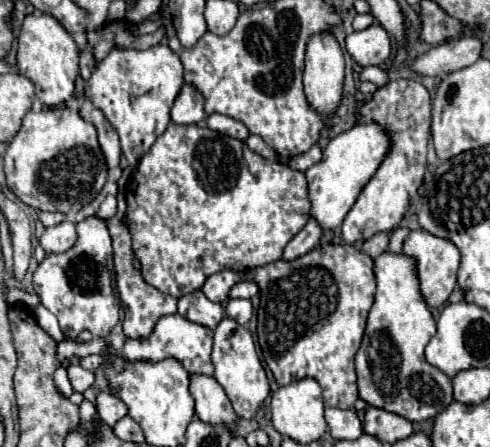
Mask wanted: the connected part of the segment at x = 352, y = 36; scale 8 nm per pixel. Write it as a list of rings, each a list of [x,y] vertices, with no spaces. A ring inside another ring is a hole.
[[[373,23],[363,31],[349,33],[345,39],[345,49],[361,67],[381,65],[391,53],[391,41],[387,31],[379,23]]]

